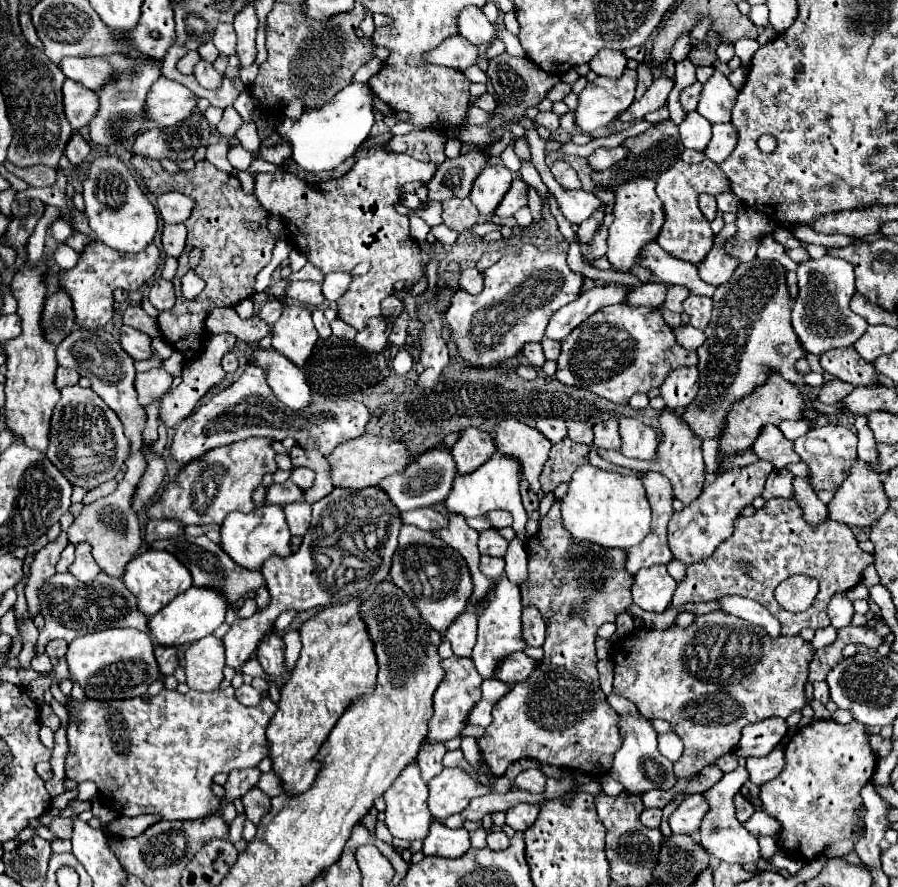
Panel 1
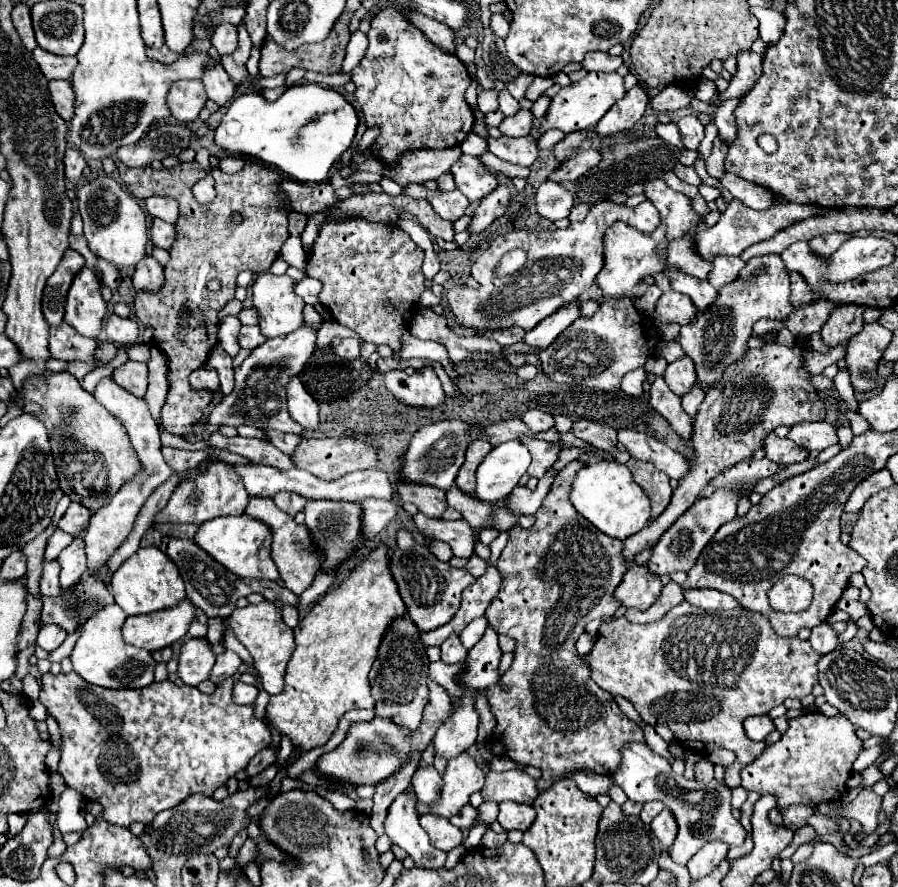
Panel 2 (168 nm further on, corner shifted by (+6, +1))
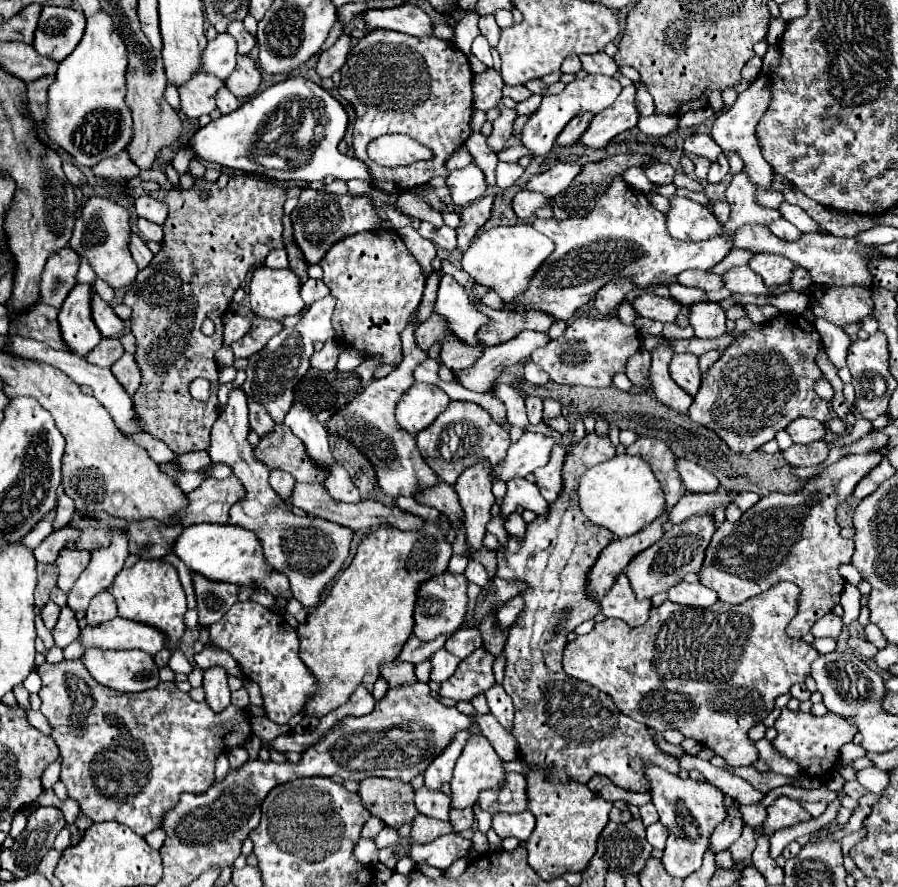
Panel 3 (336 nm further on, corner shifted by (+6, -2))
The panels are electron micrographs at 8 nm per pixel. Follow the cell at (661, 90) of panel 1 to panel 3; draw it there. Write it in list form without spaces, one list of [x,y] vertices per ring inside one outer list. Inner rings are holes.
[[[633,86],[623,88],[617,100],[611,104],[611,108],[593,116],[587,132],[577,140],[577,144],[589,148],[603,148],[617,134],[635,128],[639,112],[633,102],[635,102],[635,88]]]

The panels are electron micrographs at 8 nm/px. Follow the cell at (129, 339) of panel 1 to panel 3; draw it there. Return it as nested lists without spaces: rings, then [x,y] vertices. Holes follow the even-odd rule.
[[[95,290],[91,292],[91,316],[103,336],[107,336],[107,338],[121,336],[121,332],[125,328],[123,320],[113,312],[113,308],[107,302],[103,302],[99,298],[99,294]]]

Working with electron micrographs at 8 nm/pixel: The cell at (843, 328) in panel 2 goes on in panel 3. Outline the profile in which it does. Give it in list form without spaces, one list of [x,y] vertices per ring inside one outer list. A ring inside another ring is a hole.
[[[829,286],[825,294],[809,304],[815,316],[823,316],[835,326],[863,320],[871,314],[871,288],[869,286]]]

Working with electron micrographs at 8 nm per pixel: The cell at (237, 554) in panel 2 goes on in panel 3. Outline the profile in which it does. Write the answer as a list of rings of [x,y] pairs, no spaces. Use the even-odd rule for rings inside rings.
[[[195,524],[187,526],[181,536],[173,544],[173,552],[185,562],[185,566],[205,576],[207,580],[217,582],[233,582],[239,586],[253,586],[253,588],[267,588],[275,598],[291,600],[291,588],[287,576],[279,572],[271,572],[267,564],[263,564],[263,550],[259,548],[259,538],[245,528],[235,528],[231,524]]]

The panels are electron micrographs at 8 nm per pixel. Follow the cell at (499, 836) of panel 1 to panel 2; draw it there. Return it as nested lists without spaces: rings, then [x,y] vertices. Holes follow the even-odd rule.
[[[487,831],[485,835],[483,835],[483,839],[481,839],[481,845],[485,845],[485,847],[501,847],[503,843],[507,841],[507,833],[505,831],[501,831],[501,833],[495,833],[495,831]]]

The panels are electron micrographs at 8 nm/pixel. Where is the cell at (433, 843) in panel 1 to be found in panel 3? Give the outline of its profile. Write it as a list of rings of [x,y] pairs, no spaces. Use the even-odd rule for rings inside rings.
[[[417,814],[411,822],[411,840],[415,840],[417,844],[427,844],[447,832],[453,832],[449,822],[431,820],[429,816],[423,816],[423,814]]]

